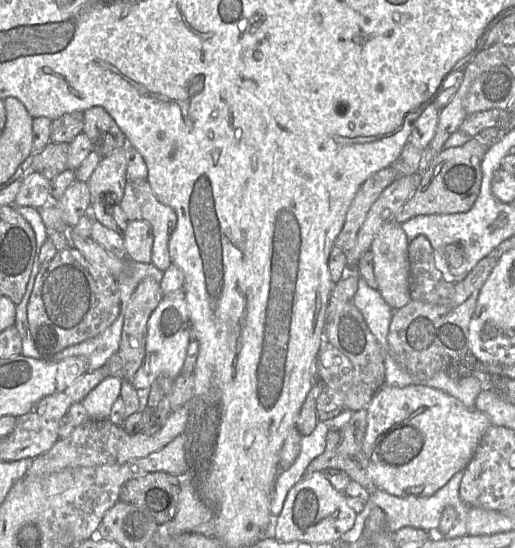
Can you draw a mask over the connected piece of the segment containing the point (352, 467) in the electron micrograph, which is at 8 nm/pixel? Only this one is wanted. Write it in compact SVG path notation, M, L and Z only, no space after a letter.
M366 408L355 411L350 421L343 427L330 429L324 452L310 462L303 478L316 471L340 469L370 493L380 490L375 488L368 474L368 462L363 452L367 415Z

